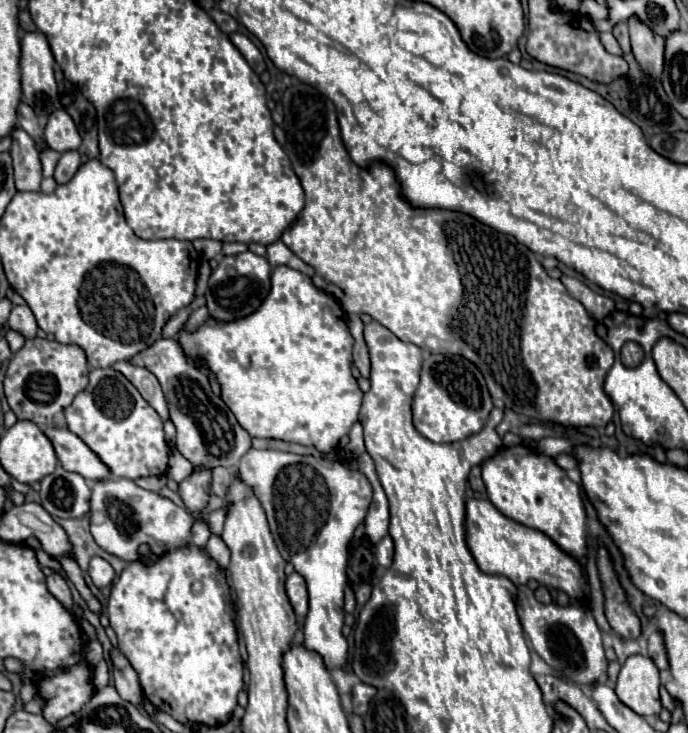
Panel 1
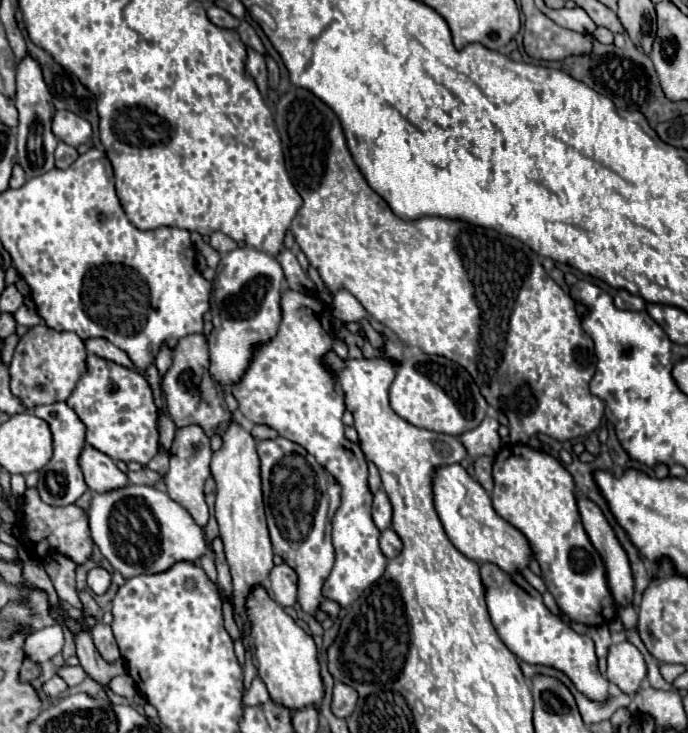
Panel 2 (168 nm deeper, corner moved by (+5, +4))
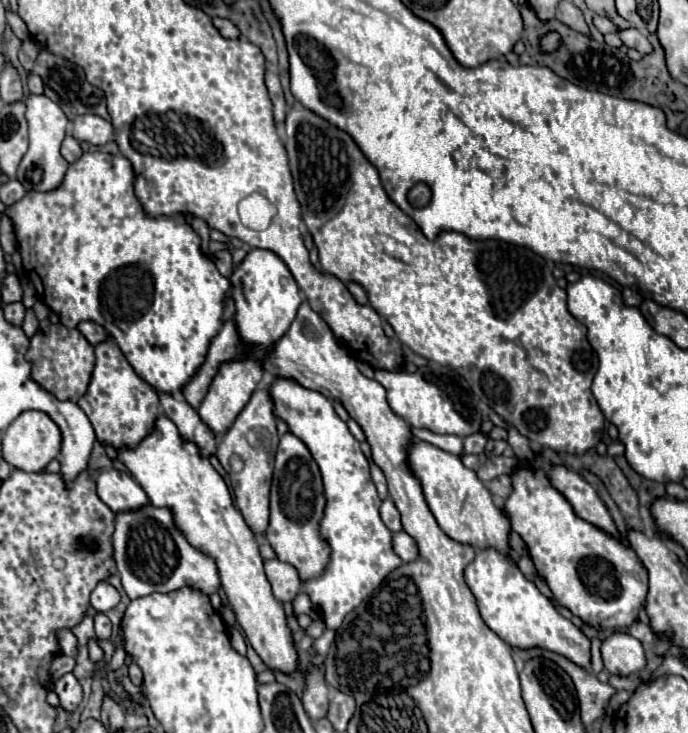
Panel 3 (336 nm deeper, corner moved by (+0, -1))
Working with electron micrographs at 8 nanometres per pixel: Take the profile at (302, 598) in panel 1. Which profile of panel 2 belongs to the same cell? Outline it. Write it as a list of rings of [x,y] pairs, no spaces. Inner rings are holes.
[[[275,566],[269,574],[269,588],[277,604],[295,606],[297,604],[297,574],[291,566]]]

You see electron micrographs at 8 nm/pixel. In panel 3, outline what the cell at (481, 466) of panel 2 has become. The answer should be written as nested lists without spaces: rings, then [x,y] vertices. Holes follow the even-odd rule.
[[[500,475],[494,481],[490,481],[490,491],[494,495],[500,495],[502,499],[506,499],[512,493],[512,477],[510,475]]]

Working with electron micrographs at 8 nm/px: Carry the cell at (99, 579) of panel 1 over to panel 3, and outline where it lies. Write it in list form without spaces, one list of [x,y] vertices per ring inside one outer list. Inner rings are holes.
[[[108,581],[98,583],[96,589],[94,589],[92,595],[90,595],[92,607],[94,607],[96,611],[102,611],[102,613],[106,613],[106,611],[110,611],[112,607],[116,607],[118,601],[120,601],[120,595],[118,595],[118,591],[116,591]]]

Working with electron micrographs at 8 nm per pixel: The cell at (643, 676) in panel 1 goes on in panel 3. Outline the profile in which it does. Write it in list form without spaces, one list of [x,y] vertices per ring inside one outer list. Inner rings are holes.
[[[616,631],[602,641],[602,661],[606,671],[614,675],[630,675],[646,665],[642,643],[630,633]]]

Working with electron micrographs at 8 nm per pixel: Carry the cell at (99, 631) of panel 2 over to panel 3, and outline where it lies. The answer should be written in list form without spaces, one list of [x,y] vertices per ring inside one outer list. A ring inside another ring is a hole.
[[[96,613],[96,615],[94,615],[94,631],[96,631],[96,637],[98,637],[100,641],[110,639],[112,625],[110,625],[110,619],[108,619],[104,613]]]

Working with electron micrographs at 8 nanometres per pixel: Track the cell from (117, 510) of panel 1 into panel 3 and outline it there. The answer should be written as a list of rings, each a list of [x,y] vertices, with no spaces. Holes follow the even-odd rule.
[[[150,503],[138,511],[118,513],[114,529],[114,559],[122,579],[122,587],[130,599],[150,593],[170,593],[182,587],[198,589],[212,595],[220,589],[220,577],[214,561],[196,551],[174,527],[168,509],[156,509]]]

